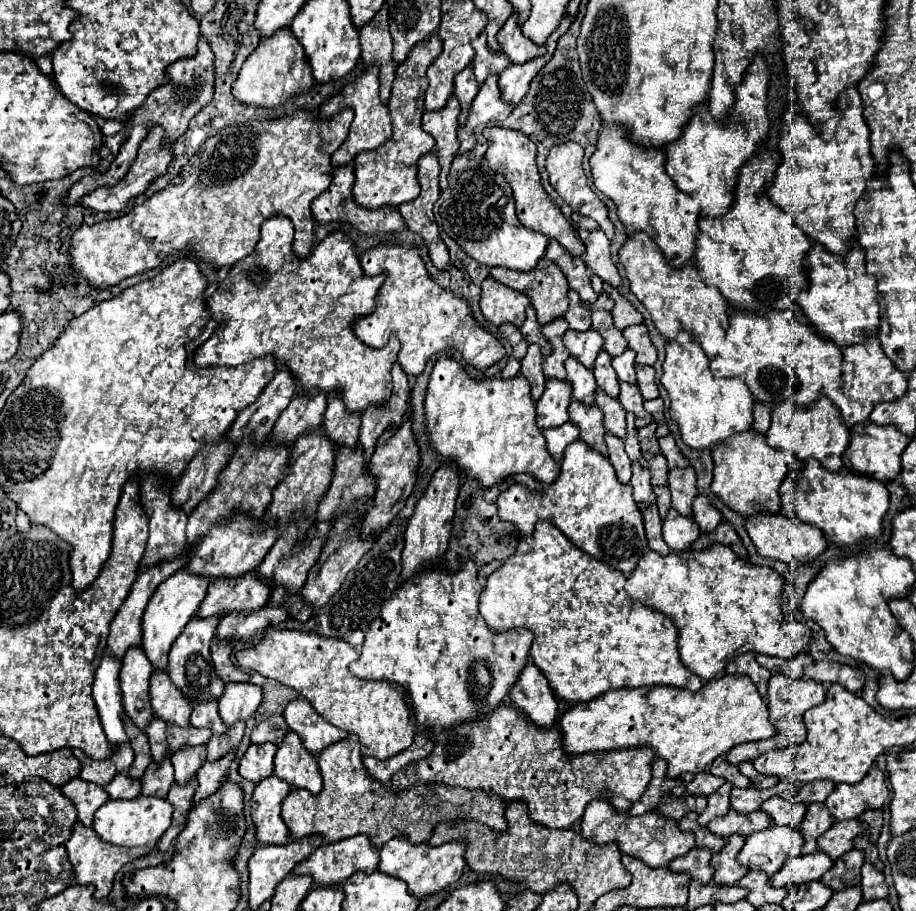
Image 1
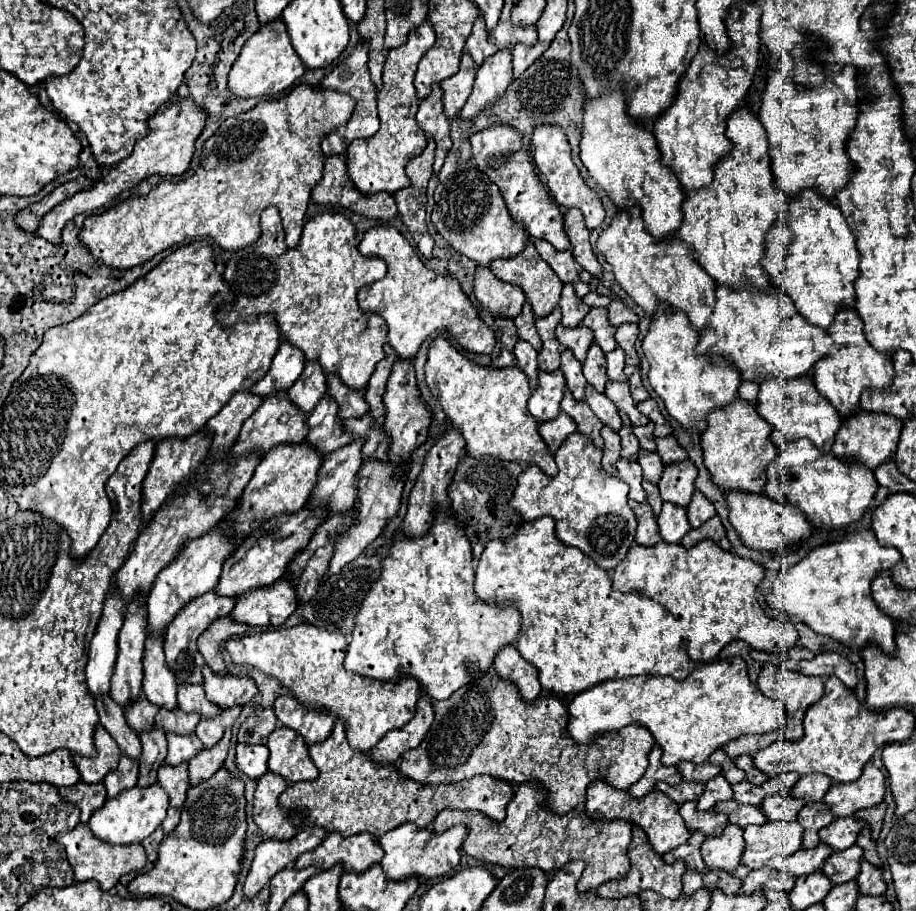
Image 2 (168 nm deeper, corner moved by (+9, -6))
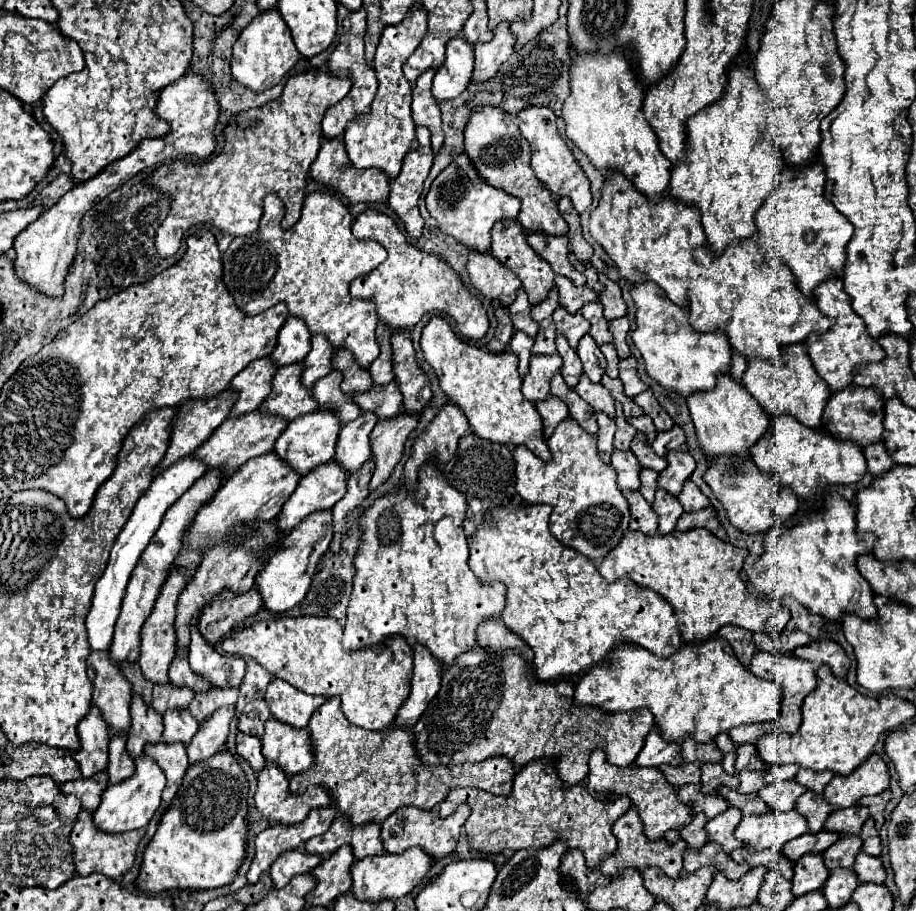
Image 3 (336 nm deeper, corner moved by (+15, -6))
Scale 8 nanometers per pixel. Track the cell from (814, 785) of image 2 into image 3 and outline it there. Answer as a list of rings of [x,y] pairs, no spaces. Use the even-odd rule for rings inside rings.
[[[799,768],[799,772],[797,772],[795,780],[797,780],[797,782],[801,782],[801,784],[805,784],[809,790],[813,790],[813,792],[821,794],[821,792],[823,792],[823,788],[829,784],[829,780],[831,780],[833,776],[835,776],[835,774],[829,774],[829,770],[825,770],[825,774],[817,774],[817,772],[813,772],[813,770]]]

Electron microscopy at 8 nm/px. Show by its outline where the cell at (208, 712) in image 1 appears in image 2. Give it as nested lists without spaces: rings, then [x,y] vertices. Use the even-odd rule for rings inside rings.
[[[201,684],[179,686],[177,702],[183,712],[197,712],[201,718],[215,718],[215,714],[219,714],[219,708],[205,698]]]

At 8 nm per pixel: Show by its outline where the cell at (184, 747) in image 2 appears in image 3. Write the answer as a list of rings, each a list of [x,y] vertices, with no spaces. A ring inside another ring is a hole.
[[[189,708],[169,710],[169,714],[163,714],[163,722],[165,722],[163,742],[189,744],[199,726],[199,722],[189,714]]]

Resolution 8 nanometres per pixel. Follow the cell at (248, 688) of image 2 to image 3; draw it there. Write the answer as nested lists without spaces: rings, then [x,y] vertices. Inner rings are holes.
[[[199,616],[193,618],[189,644],[189,664],[193,672],[207,678],[213,686],[239,686],[245,676],[245,660],[239,656],[219,654],[211,644],[205,642],[197,622]]]

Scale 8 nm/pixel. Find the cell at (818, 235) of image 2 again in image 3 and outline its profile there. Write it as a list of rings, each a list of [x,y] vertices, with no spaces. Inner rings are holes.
[[[819,158],[805,170],[785,166],[779,174],[777,190],[765,198],[765,206],[757,210],[757,240],[761,242],[761,252],[785,262],[795,274],[799,290],[809,298],[813,298],[813,288],[823,280],[843,272],[845,248],[853,234],[853,224],[825,200],[823,186],[825,170]]]

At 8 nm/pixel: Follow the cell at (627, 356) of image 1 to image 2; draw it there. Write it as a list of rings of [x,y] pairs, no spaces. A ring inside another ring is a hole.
[[[615,348],[607,356],[607,376],[611,382],[627,382],[623,368],[625,368],[625,352],[621,348]]]

